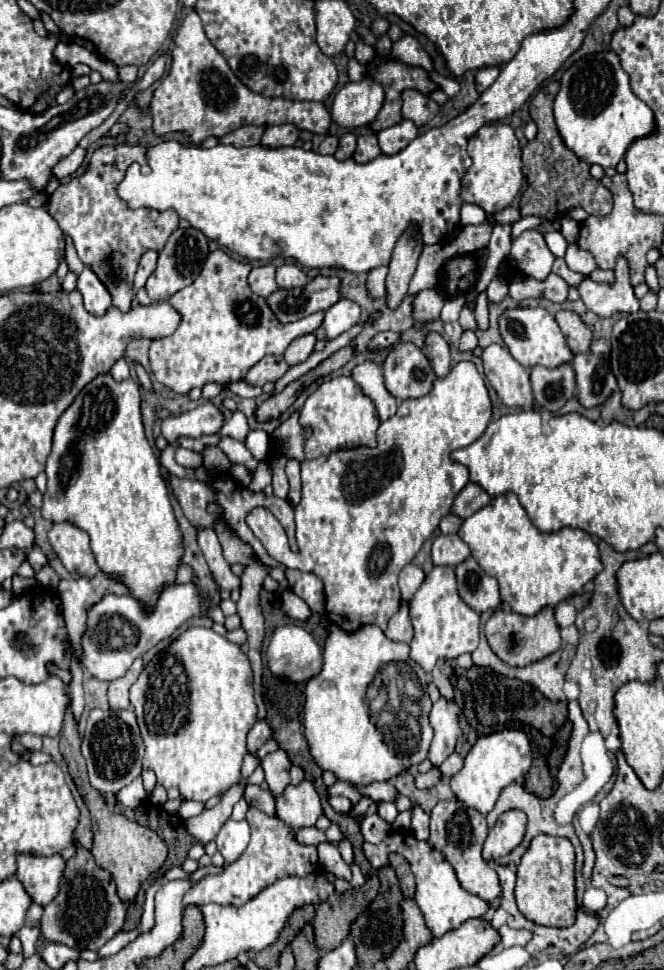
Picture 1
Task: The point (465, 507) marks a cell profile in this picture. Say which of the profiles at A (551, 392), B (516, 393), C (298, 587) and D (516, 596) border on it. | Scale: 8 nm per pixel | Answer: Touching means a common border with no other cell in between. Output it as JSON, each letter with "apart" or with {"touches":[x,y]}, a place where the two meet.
{"A":"apart","B":"apart","C":"apart","D":{"touches":[478,509]}}

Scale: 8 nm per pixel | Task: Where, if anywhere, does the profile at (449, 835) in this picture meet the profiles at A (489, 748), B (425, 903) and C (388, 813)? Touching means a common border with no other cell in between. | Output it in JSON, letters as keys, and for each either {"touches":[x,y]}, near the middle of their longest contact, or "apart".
{"A":{"touches":[470,807]},"B":{"touches":[456,874]},"C":"apart"}

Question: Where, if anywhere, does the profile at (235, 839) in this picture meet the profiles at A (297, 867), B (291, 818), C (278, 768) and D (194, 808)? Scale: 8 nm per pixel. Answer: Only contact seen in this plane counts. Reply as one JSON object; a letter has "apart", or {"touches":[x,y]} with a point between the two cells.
{"A":{"touches":[248,843]},"B":"apart","C":"apart","D":"apart"}

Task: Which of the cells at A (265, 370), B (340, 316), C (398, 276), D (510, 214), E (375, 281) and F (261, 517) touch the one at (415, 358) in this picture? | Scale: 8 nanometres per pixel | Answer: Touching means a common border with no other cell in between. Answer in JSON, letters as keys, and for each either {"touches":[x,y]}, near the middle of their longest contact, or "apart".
{"A":"apart","B":"apart","C":"apart","D":"apart","E":"apart","F":{"touches":[421,396]}}

